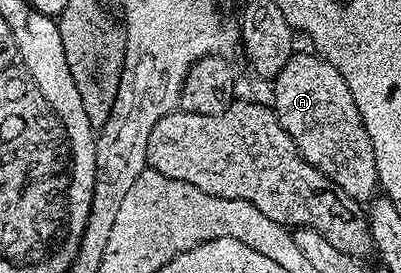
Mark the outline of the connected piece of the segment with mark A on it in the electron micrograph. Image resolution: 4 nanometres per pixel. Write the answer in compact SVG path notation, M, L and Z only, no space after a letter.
M296 53L292 55L281 73L272 81L272 87L274 87L273 109L285 132L298 146L298 152L317 171L323 171L335 185L344 189L344 193L348 193L348 197L352 197L357 203L369 204L379 194L380 188L378 186L378 170L374 164L372 141L368 137L366 126L360 117L360 109L352 97L352 89L348 89L347 82L344 81L340 72L331 63L319 58L317 54L309 54Z

